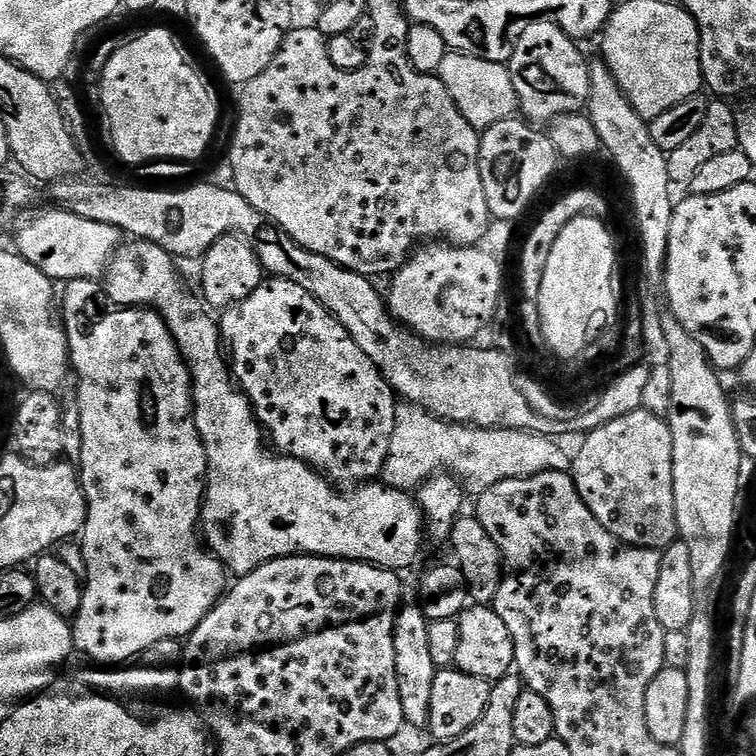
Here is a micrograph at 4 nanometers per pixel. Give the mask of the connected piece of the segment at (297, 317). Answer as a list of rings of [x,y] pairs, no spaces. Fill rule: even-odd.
[[[280,276],[264,279],[258,286],[258,290],[254,290],[254,294],[250,294],[250,298],[242,298],[242,302],[231,304],[229,308],[223,309],[221,316],[224,317],[219,317],[218,320],[220,338],[226,349],[226,359],[230,365],[232,378],[236,381],[240,391],[248,397],[248,401],[252,403],[256,418],[260,421],[263,431],[270,437],[271,443],[283,455],[293,456],[296,460],[312,465],[317,472],[337,485],[359,486],[365,482],[375,481],[379,477],[380,471],[384,469],[386,454],[390,452],[390,438],[394,438],[398,397],[386,382],[384,375],[378,370],[378,366],[374,366],[374,362],[370,362],[370,358],[366,358],[366,354],[362,354],[362,350],[358,350],[358,342],[354,342],[354,338],[350,338],[348,331],[313,296],[306,294],[306,290],[302,290],[302,286],[297,286],[295,282],[284,280]]]

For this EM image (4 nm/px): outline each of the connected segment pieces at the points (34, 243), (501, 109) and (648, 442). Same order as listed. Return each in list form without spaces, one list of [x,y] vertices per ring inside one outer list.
[[[60,211],[64,212],[40,212],[29,224],[21,223],[15,229],[15,251],[26,258],[30,266],[38,266],[38,270],[42,270],[42,274],[46,274],[53,282],[99,281],[122,243],[122,233],[109,224],[82,218],[79,211]]]
[[[448,51],[442,58],[439,78],[450,90],[454,106],[462,110],[462,118],[478,130],[498,126],[498,122],[511,120],[517,115],[520,99],[514,90],[514,78],[510,78],[507,67],[498,62],[486,62],[486,58],[471,56],[465,52]]]
[[[643,410],[631,412],[622,418],[614,418],[614,422],[606,422],[606,426],[595,428],[583,440],[584,445],[571,457],[570,475],[582,502],[590,506],[590,514],[594,514],[614,538],[630,546],[657,550],[670,547],[680,531],[674,502],[674,442],[667,419]]]

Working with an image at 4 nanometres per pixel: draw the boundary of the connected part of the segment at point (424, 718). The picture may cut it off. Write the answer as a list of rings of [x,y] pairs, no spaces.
[[[405,603],[396,614],[394,622],[394,666],[398,674],[398,698],[402,698],[402,714],[409,725],[421,730],[427,729],[430,718],[430,693],[438,671],[433,656],[430,655],[430,622],[424,617],[419,603]]]

